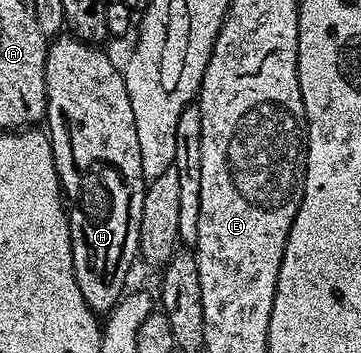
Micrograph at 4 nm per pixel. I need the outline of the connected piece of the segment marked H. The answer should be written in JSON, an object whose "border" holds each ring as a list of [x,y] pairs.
{"border":[[[58,36],[48,43],[49,51],[45,61],[45,117],[44,121],[49,122],[47,133],[51,152],[55,160],[57,175],[61,181],[61,193],[67,203],[69,215],[69,231],[71,232],[71,252],[73,253],[73,271],[75,280],[79,284],[79,292],[83,292],[83,300],[92,308],[98,316],[108,315],[114,304],[126,293],[125,281],[129,278],[129,269],[133,261],[138,261],[141,245],[139,244],[139,228],[143,220],[143,200],[145,199],[145,187],[147,185],[143,176],[143,160],[139,160],[139,132],[135,128],[135,112],[131,112],[131,96],[127,96],[127,84],[124,73],[116,66],[107,55],[101,51],[100,45],[84,42],[82,38],[72,36]]]}

